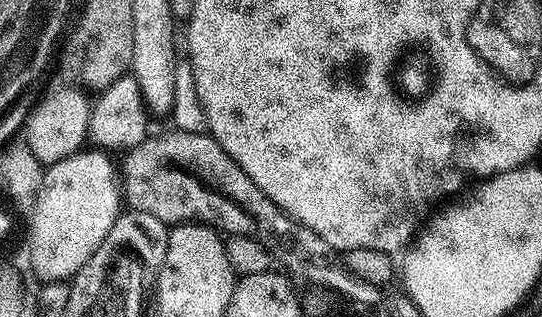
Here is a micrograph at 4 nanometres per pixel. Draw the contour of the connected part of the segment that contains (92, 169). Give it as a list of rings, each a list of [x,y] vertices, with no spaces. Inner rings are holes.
[[[94,148],[91,149],[92,150],[85,149],[79,154],[71,154],[66,160],[53,161],[51,163],[52,167],[49,165],[44,171],[44,184],[40,188],[39,195],[35,199],[34,205],[31,207],[30,221],[32,220],[32,223],[28,226],[28,250],[32,253],[32,270],[41,278],[41,283],[49,284],[51,282],[64,282],[75,276],[75,274],[86,264],[86,260],[90,260],[90,256],[94,256],[94,252],[100,247],[102,240],[106,240],[110,228],[122,213],[122,190],[118,185],[117,167],[116,170],[112,167],[112,162],[108,159],[111,157],[109,157],[107,153],[99,152]]]

